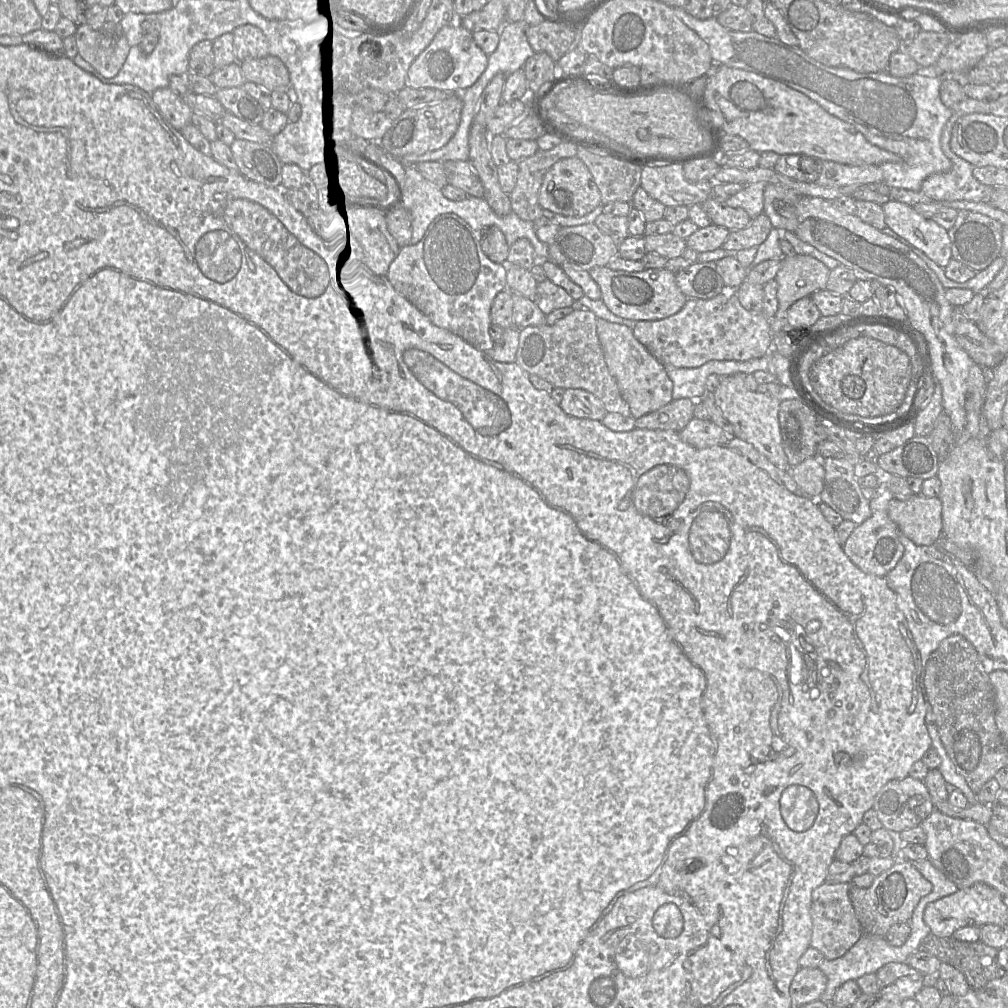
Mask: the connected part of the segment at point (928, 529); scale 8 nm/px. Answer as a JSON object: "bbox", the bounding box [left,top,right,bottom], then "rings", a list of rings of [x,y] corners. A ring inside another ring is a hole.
{"bbox":[889,495,942,546],"rings":[[[914,495],[908,500],[892,499],[889,518],[898,526],[900,534],[918,546],[929,546],[942,536],[942,504],[938,498]]]}

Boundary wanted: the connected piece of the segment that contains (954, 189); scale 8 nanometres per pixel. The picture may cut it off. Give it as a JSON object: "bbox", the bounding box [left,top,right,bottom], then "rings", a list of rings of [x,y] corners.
{"bbox":[921,110,994,203],"rings":[[[953,110],[953,115],[946,123],[941,135],[941,140],[940,140],[941,149],[943,153],[951,161],[952,164],[951,169],[948,172],[936,173],[927,177],[922,184],[921,191],[926,196],[928,196],[929,199],[936,202],[966,200],[973,202],[990,203],[994,186],[989,186],[980,183],[972,174],[974,168],[973,165],[967,162],[966,160],[962,159],[958,155],[956,155],[950,148],[950,139],[951,139],[951,132],[953,129],[953,125],[957,121],[958,116],[963,116],[963,115],[966,114],[959,114]]]}

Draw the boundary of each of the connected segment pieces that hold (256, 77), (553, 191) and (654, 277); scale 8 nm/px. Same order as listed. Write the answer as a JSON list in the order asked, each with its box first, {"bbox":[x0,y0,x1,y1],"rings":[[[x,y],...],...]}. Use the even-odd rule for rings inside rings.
[{"bbox":[240,56,290,90],"rings":[[[276,56],[246,59],[240,63],[246,81],[269,90],[288,89],[290,86],[289,72],[285,64]]]},{"bbox":[539,157,600,217],"rings":[[[577,157],[557,161],[544,175],[539,191],[539,204],[543,209],[570,217],[583,217],[598,207],[600,191],[587,166]]]},{"bbox":[590,266,688,320],"rings":[[[607,266],[595,267],[590,276],[601,290],[601,299],[615,315],[634,320],[659,320],[679,312],[688,297],[676,284],[675,274],[666,268],[650,268],[640,272],[612,270]]]}]

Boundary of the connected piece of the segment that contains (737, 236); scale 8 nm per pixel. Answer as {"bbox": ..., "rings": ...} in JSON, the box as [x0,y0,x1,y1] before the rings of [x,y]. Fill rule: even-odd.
{"bbox":[721,213,772,253],"rings":[[[761,213],[746,228],[730,231],[721,248],[736,253],[751,247],[758,247],[767,239],[772,227],[769,217]]]}

